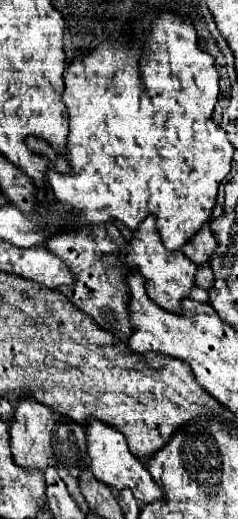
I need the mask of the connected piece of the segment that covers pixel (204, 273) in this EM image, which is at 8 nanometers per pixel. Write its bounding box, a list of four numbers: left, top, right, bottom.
[196,266,212,290]

